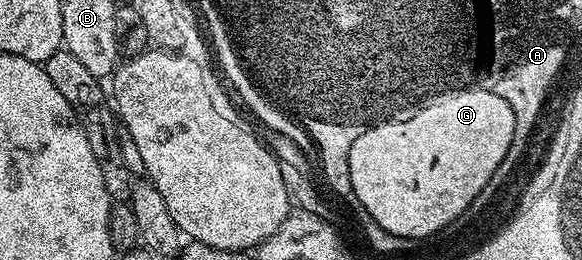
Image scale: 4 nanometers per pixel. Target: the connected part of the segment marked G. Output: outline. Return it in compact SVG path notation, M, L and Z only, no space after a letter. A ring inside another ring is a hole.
M478 89L448 93L447 99L432 101L431 107L421 110L416 117L408 117L408 121L370 128L359 142L352 145L350 163L360 165L360 173L368 177L368 181L355 190L356 197L360 205L369 208L370 199L382 195L373 217L375 225L382 226L388 234L423 241L464 214L470 203L485 192L486 182L497 176L498 167L504 162L513 141L513 111L508 101L492 90L474 90Z

